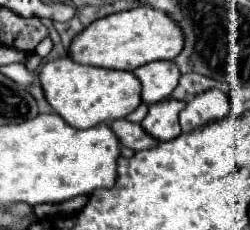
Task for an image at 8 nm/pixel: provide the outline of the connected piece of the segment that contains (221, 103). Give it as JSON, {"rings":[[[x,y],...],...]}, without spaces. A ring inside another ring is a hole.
{"rings":[[[208,89],[186,101],[186,107],[180,111],[180,125],[182,131],[188,133],[196,127],[212,123],[216,119],[224,119],[228,115],[230,115],[228,95],[220,89]]]}

